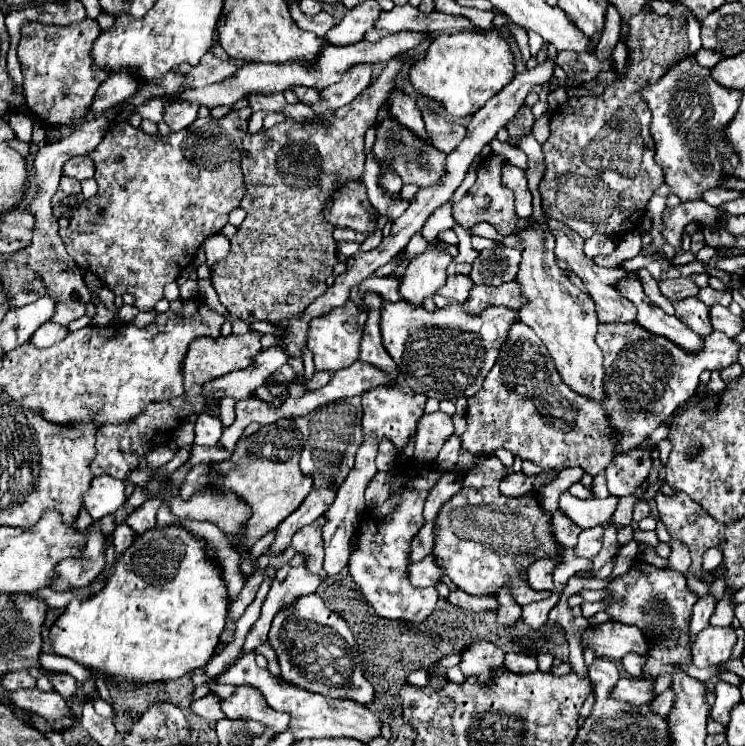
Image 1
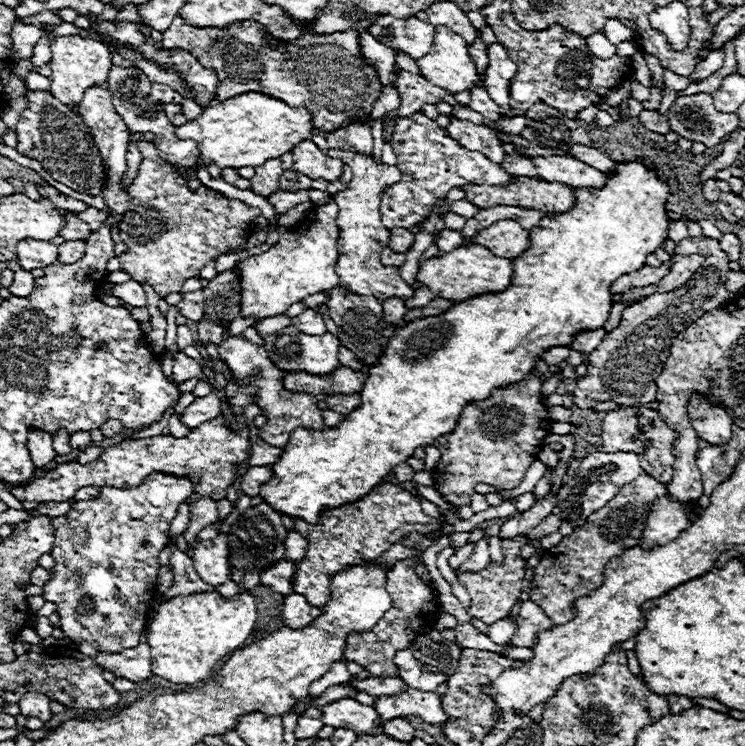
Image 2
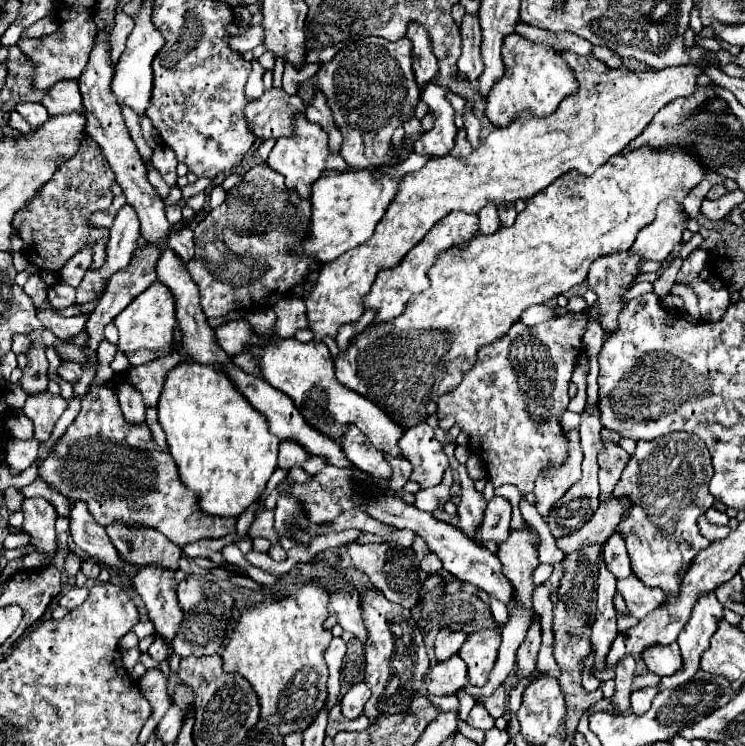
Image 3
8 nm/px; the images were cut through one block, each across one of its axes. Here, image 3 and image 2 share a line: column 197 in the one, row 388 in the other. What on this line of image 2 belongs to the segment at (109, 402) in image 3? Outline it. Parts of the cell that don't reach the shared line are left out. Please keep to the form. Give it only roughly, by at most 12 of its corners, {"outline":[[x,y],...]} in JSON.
{"outline":[[528,374],[436,438],[434,488],[516,488],[552,420]]}

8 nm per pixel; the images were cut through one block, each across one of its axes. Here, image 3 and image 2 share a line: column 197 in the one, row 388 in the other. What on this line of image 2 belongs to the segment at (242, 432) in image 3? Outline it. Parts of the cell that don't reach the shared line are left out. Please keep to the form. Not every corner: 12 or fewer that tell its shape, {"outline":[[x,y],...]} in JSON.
{"outline":[[616,162],[530,230],[510,288],[408,322],[338,428],[260,496],[316,522],[464,404],[608,320],[668,238],[668,178]]}

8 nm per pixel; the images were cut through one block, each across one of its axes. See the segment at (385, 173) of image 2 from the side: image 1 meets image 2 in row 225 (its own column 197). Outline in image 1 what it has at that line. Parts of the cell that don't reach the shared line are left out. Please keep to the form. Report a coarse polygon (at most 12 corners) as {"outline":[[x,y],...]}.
{"outline":[[258,334],[200,336],[182,362],[184,390],[252,364]]}

